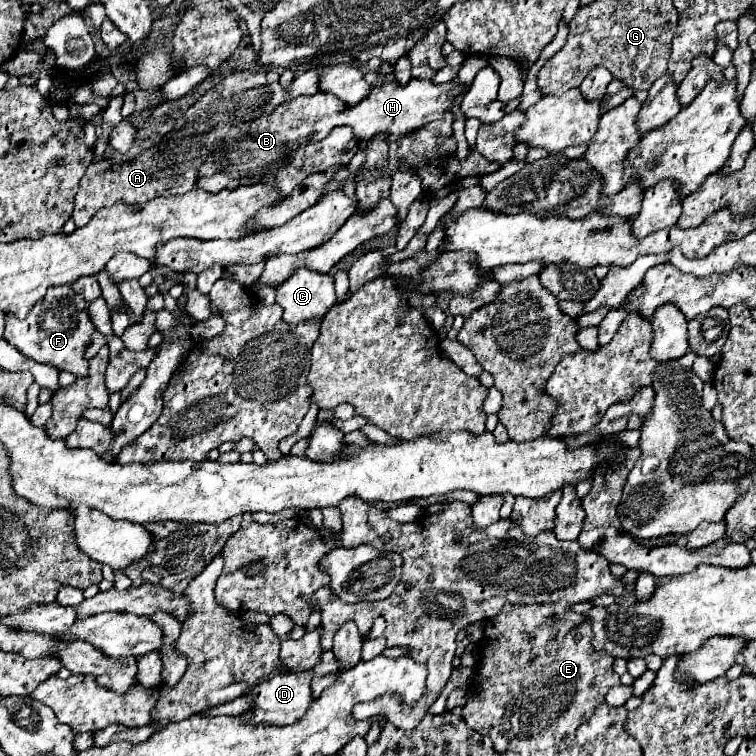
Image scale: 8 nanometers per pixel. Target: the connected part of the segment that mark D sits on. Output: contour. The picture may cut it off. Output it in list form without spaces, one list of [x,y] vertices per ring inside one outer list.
[[[304,671],[304,673],[272,673],[264,679],[260,679],[260,683],[252,685],[248,691],[248,697],[252,697],[252,717],[250,723],[254,725],[290,725],[294,721],[298,721],[306,709],[312,703],[312,691],[310,691],[310,679],[312,679],[312,671]]]

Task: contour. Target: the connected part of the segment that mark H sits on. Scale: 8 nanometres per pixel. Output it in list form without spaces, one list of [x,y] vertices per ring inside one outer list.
[[[412,79],[408,85],[400,85],[396,81],[388,81],[382,87],[374,87],[372,93],[362,99],[358,105],[348,107],[344,113],[335,113],[325,116],[316,123],[316,131],[310,141],[320,141],[324,139],[333,128],[341,125],[348,125],[354,129],[358,141],[368,141],[378,133],[386,135],[398,135],[404,131],[414,131],[420,127],[426,127],[432,121],[438,121],[444,117],[446,111],[452,109],[454,99],[462,93],[460,83],[450,81],[446,85],[438,85],[434,81],[422,81],[422,79]]]

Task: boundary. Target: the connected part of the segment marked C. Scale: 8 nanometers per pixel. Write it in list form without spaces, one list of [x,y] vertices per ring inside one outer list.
[[[298,269],[276,287],[276,303],[284,309],[284,321],[290,325],[326,315],[336,303],[332,275]]]

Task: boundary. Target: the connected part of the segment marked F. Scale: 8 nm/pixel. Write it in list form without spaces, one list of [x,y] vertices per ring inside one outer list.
[[[60,285],[60,287],[50,287],[48,293],[44,295],[44,299],[40,299],[40,303],[36,303],[24,319],[18,319],[16,315],[6,315],[4,339],[8,343],[12,343],[16,349],[20,349],[26,357],[30,357],[38,363],[50,363],[56,369],[70,371],[76,377],[80,377],[80,375],[88,373],[88,361],[84,359],[84,349],[90,343],[90,337],[94,331],[96,331],[96,327],[90,323],[90,317],[88,317],[88,303],[78,293],[74,293],[72,287]]]

